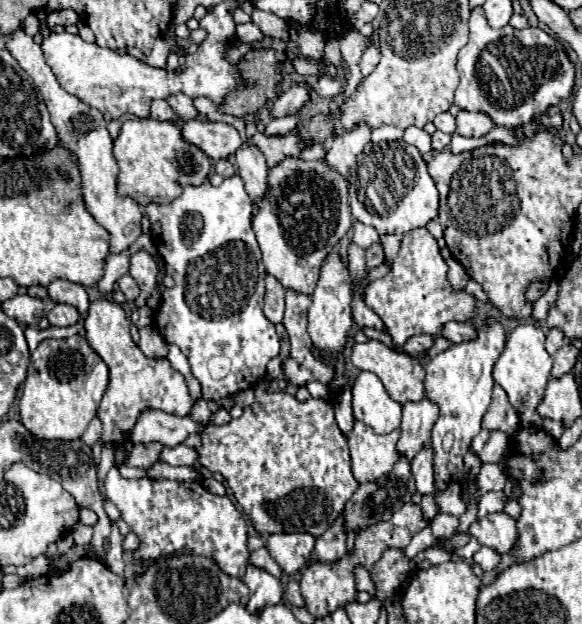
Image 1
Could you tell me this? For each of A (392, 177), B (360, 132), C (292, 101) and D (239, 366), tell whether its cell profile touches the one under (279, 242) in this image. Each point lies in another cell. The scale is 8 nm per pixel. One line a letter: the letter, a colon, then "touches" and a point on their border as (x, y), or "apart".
A: touches (348, 199)
B: touches (335, 168)
C: apart
D: touches (257, 243)

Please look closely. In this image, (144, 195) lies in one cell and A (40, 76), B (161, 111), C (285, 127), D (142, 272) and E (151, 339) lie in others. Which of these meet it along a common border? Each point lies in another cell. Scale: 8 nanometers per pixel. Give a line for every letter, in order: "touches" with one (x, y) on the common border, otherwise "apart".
A: touches (116, 179)
B: touches (159, 120)
C: apart
D: apart
E: apart

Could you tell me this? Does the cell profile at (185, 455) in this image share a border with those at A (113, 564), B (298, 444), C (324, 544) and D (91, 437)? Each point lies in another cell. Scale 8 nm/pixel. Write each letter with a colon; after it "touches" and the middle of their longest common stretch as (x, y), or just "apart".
A: apart
B: touches (196, 454)
C: apart
D: apart

